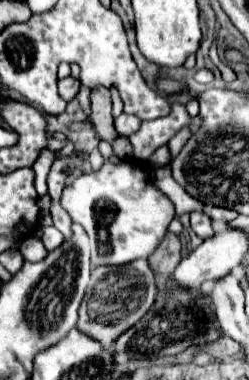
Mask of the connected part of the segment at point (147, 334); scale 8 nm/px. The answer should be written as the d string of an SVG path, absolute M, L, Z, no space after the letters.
M167 232L163 242L157 246L157 250L147 258L149 268L155 274L155 286L157 296L155 304L149 308L149 312L133 324L115 344L117 352L123 352L129 356L129 360L157 360L161 356L177 356L189 346L203 346L213 344L219 340L219 332L213 326L215 314L203 294L195 294L187 288L175 286L171 282L173 270L181 262L181 240L173 232Z

